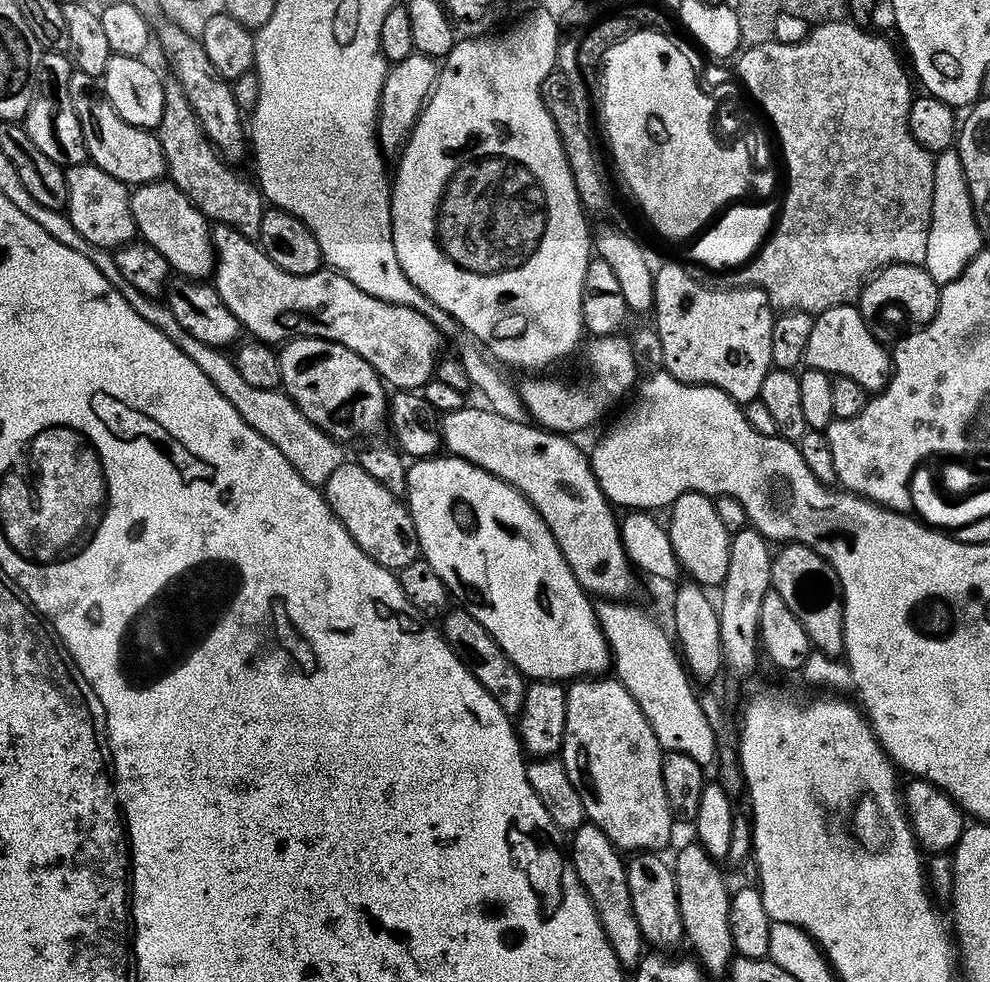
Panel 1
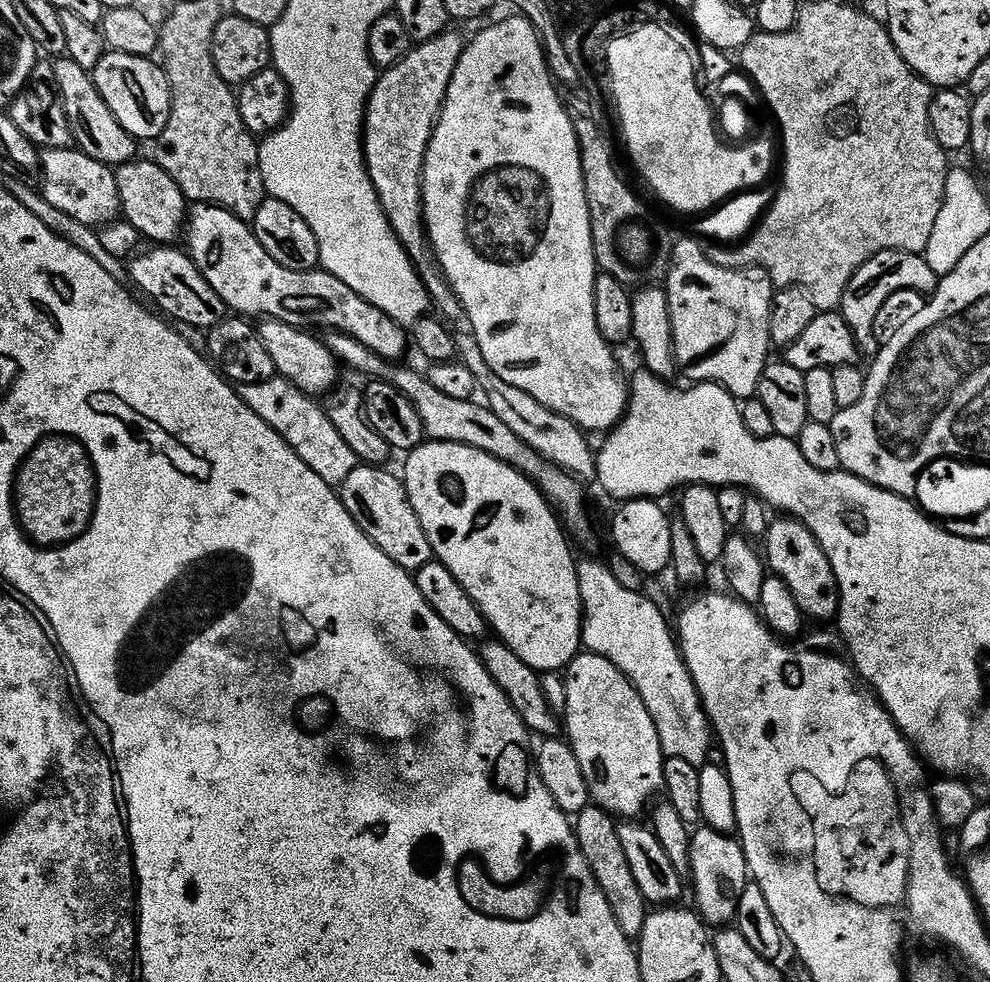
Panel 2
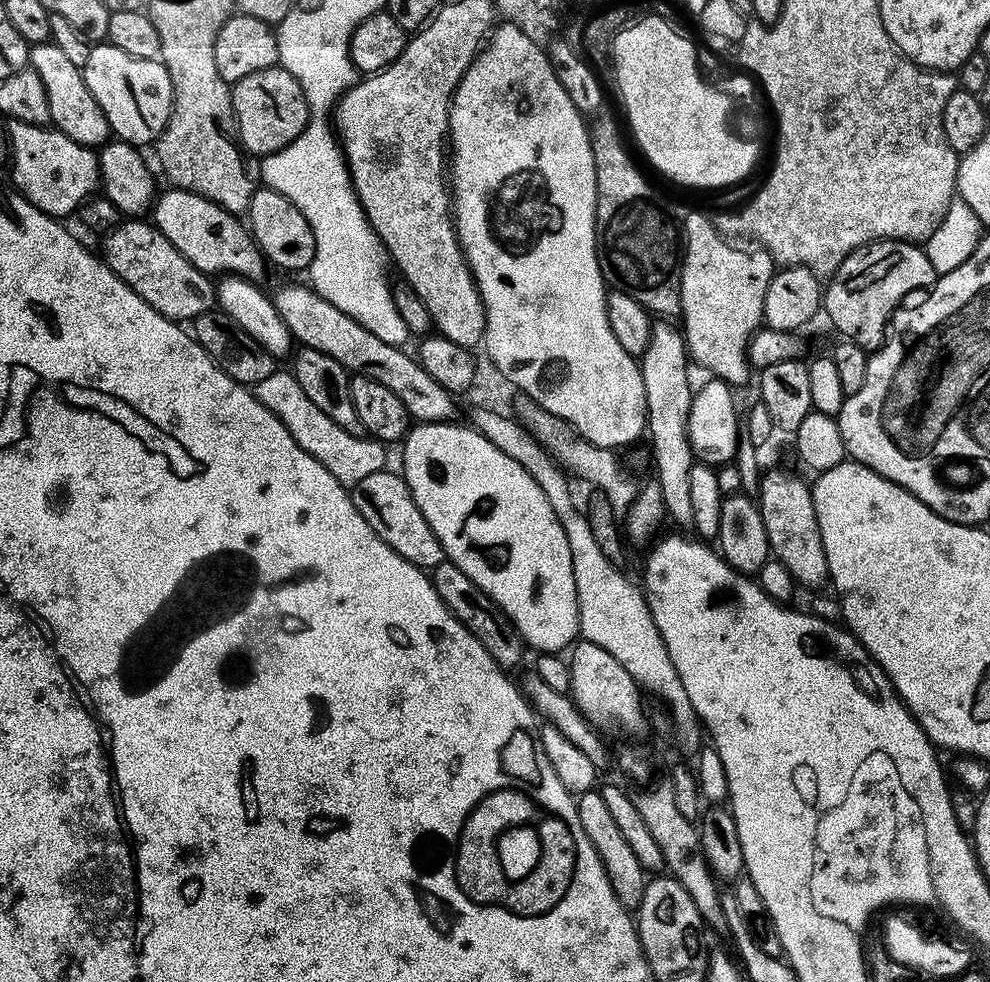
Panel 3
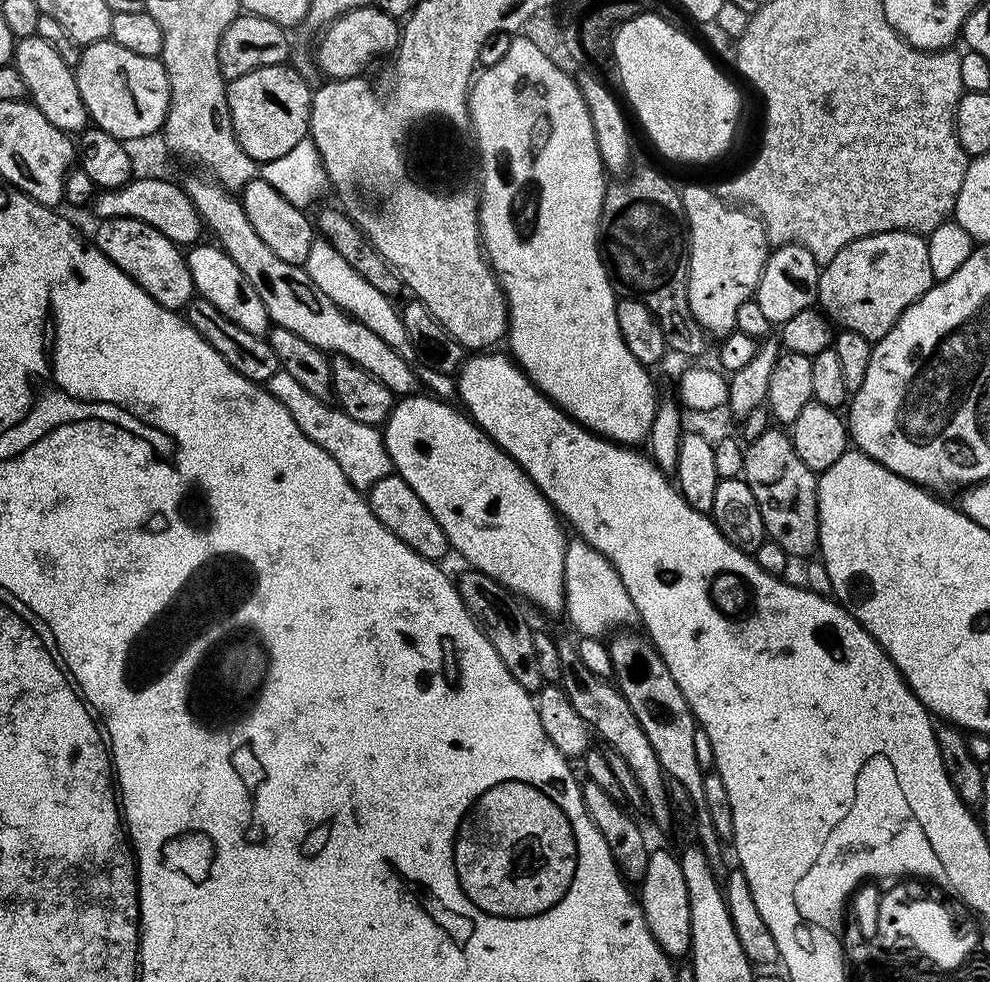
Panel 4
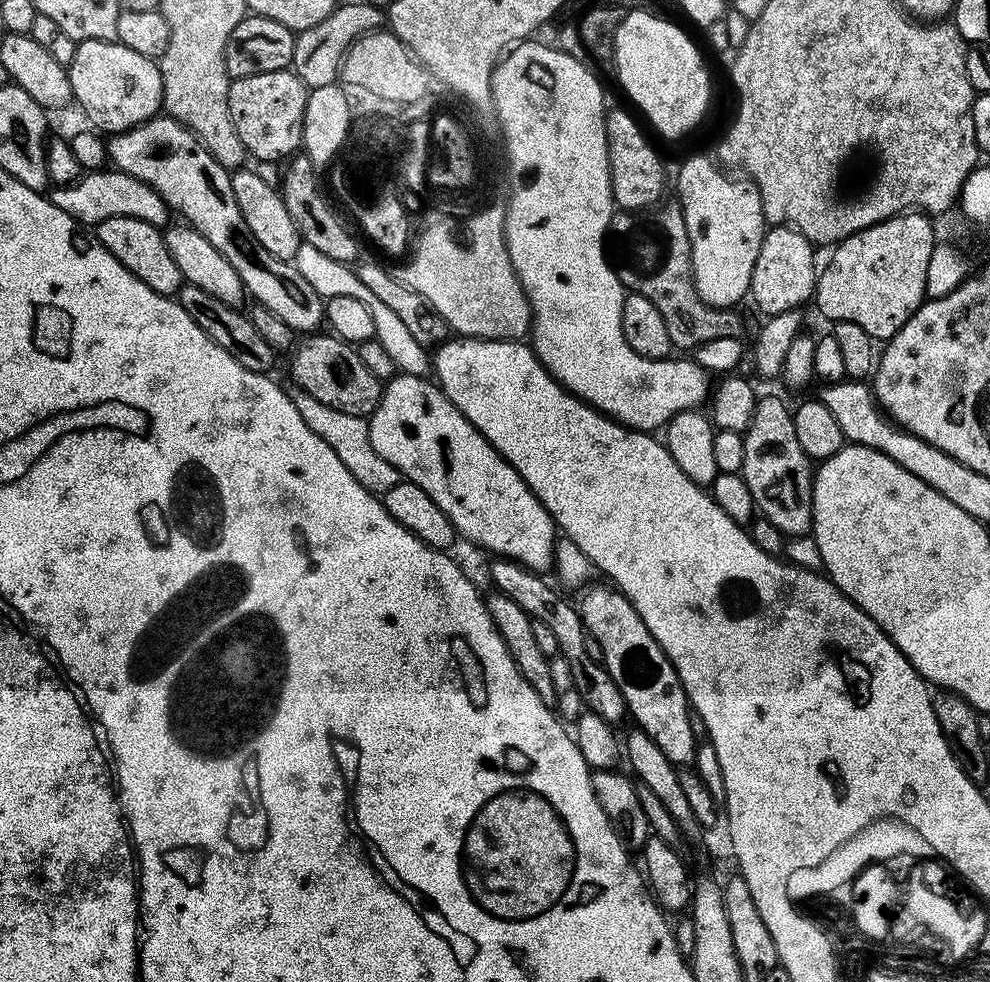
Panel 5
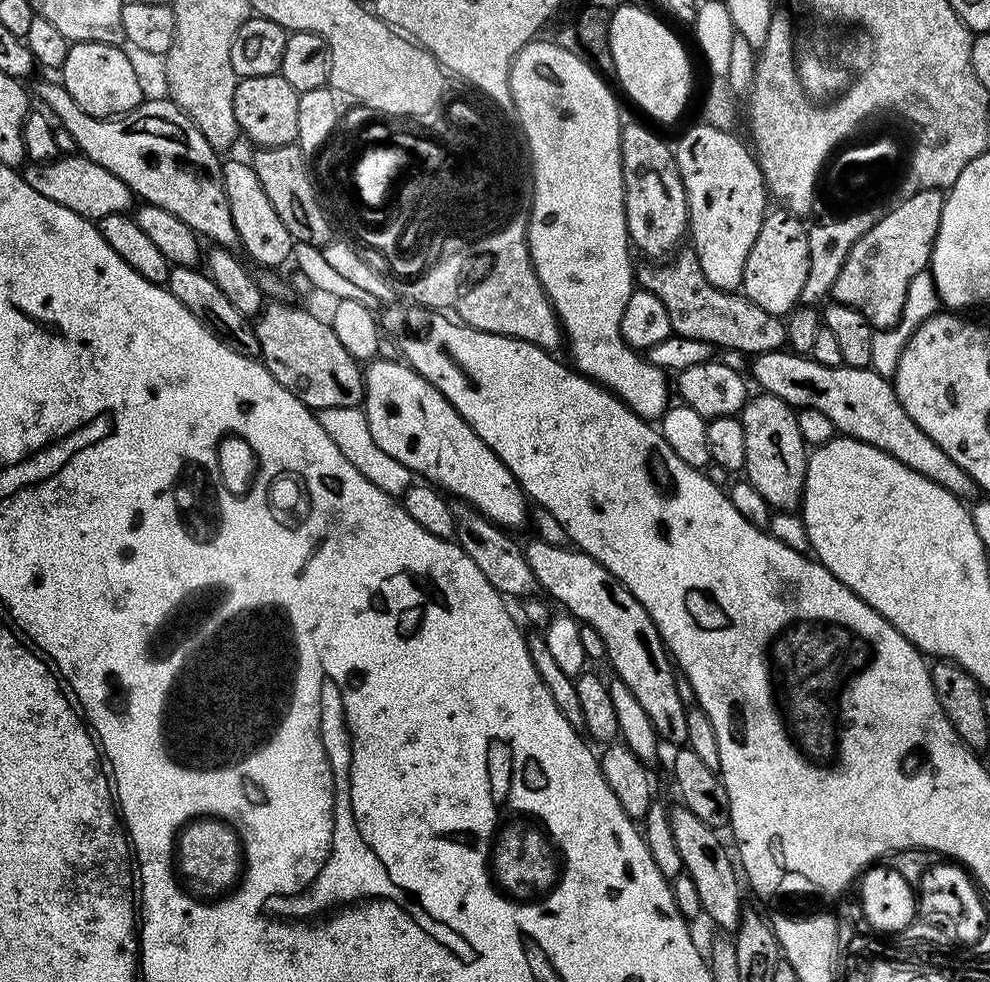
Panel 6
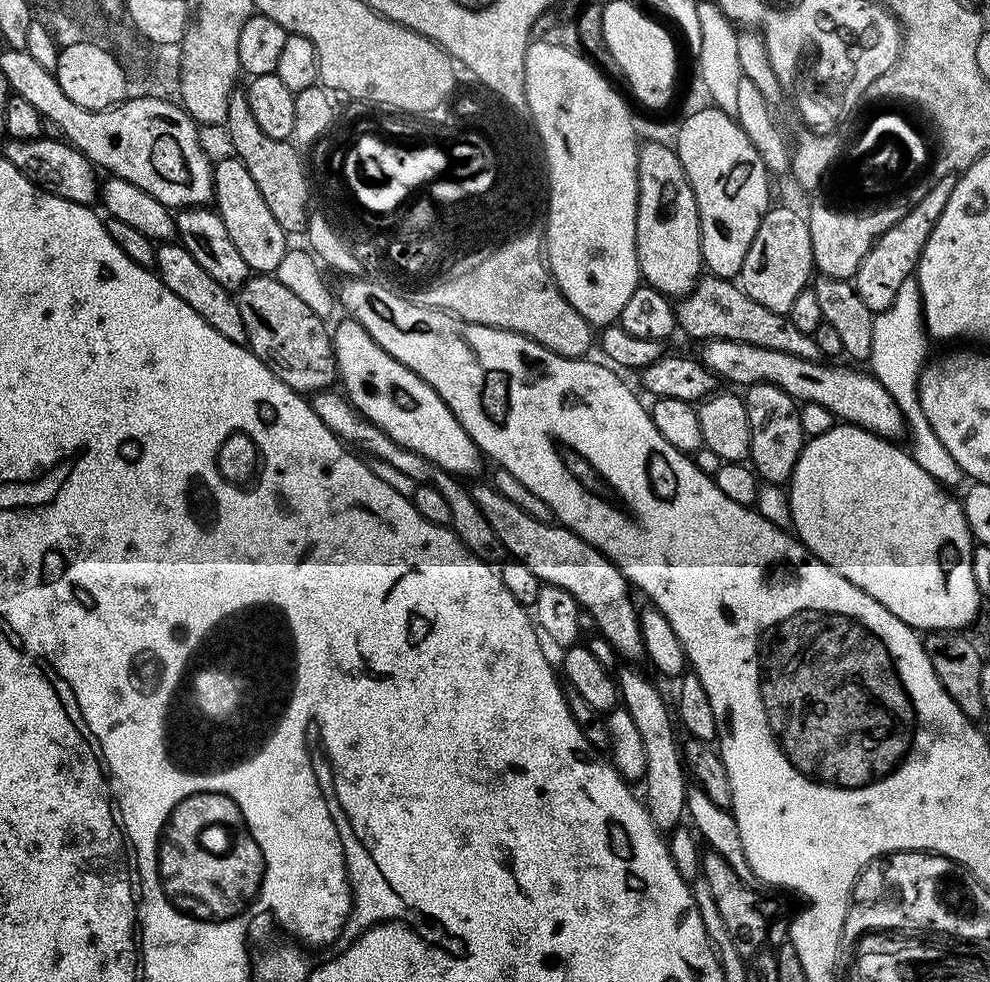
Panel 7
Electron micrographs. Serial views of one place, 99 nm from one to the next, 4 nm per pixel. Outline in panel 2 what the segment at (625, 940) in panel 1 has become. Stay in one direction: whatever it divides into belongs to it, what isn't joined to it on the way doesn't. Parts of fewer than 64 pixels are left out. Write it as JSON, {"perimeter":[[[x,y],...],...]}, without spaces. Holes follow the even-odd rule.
{"perimeter":[[[591,802],[583,810],[575,813],[572,820],[572,829],[576,832],[578,846],[586,858],[586,862],[590,866],[594,878],[598,882],[602,894],[606,894],[606,902],[610,902],[610,914],[614,914],[614,922],[618,922],[618,926],[622,926],[622,934],[626,934],[630,938],[636,938],[639,937],[642,930],[642,922],[648,917],[650,905],[647,900],[642,898],[642,894],[634,882],[634,873],[626,863],[626,853],[622,851],[622,842],[618,842],[618,830],[616,826],[617,821],[611,812],[607,812],[605,808],[600,808],[597,804]]]}

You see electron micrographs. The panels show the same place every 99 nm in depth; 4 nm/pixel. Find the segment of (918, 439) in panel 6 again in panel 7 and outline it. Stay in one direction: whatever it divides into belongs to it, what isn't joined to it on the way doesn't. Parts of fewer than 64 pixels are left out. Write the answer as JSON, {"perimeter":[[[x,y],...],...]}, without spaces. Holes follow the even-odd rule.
{"perimeter":[[[704,342],[699,345],[700,353],[698,359],[705,364],[717,378],[729,380],[732,384],[778,384],[782,390],[791,394],[793,400],[797,402],[811,402],[818,406],[826,406],[835,414],[837,418],[842,418],[843,423],[855,424],[868,432],[874,432],[878,436],[893,442],[899,441],[900,428],[902,432],[902,417],[898,410],[898,402],[890,398],[890,394],[884,392],[884,387],[876,382],[876,377],[871,374],[859,376],[852,370],[842,368],[827,368],[827,363],[820,360],[803,360],[794,358],[794,354],[782,354],[781,352],[771,352],[762,350],[762,346],[750,346],[749,344],[730,344],[727,342]]]}

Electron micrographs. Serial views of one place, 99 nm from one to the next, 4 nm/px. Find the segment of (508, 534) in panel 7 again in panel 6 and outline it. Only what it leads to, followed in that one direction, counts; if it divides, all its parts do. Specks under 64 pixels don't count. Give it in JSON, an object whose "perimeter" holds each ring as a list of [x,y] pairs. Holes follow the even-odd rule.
{"perimeter":[[[532,538],[529,544],[523,545],[523,550],[541,589],[545,593],[548,591],[547,595],[553,601],[556,599],[569,616],[581,624],[594,626],[606,645],[606,660],[612,663],[614,676],[629,687],[649,716],[659,739],[669,740],[672,746],[683,745],[688,708],[678,698],[675,689],[678,672],[664,647],[664,639],[658,634],[650,614],[646,614],[642,602],[638,602],[638,598],[634,598],[634,594],[630,594],[630,590],[626,590],[626,586],[622,586],[606,566],[575,547],[563,548]]]}

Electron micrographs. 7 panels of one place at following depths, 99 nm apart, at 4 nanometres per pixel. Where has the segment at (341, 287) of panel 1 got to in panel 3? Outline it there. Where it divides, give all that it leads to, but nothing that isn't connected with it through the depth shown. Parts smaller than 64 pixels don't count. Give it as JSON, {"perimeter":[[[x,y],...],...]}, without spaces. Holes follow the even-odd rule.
{"perimeter":[[[175,186],[161,191],[157,195],[151,209],[150,220],[158,231],[166,234],[170,242],[196,269],[205,274],[220,272],[243,276],[246,280],[259,281],[266,269],[266,261],[252,238],[251,231],[243,223],[240,224],[233,213],[222,206],[210,202],[205,196],[188,192]]]}

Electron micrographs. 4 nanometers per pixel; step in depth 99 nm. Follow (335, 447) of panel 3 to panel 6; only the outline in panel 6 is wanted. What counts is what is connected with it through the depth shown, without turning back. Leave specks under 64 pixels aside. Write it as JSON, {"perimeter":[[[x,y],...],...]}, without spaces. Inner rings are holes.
{"perimeter":[[[330,406],[317,408],[315,413],[318,426],[326,430],[326,435],[334,441],[334,446],[342,450],[346,462],[350,462],[350,466],[354,466],[354,470],[358,470],[362,478],[370,478],[370,482],[374,482],[374,486],[378,486],[378,490],[382,490],[387,496],[403,497],[404,492],[414,482],[414,473],[402,466],[398,458],[390,458],[390,454],[386,454],[386,450],[382,450],[382,446],[374,442],[374,434],[370,434],[370,422],[363,407]]]}

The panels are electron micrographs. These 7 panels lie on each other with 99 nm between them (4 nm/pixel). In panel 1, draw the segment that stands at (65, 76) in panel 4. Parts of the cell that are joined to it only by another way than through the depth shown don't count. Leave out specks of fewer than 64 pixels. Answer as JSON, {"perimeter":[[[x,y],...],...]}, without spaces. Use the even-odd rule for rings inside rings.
{"perimeter":[[[73,71],[70,78],[70,98],[74,102],[78,122],[82,122],[82,138],[86,138],[89,161],[129,186],[149,184],[161,179],[167,168],[159,137],[149,129],[126,123],[117,115],[112,104],[104,99],[97,85],[95,88],[92,84],[95,84],[93,77]]]}

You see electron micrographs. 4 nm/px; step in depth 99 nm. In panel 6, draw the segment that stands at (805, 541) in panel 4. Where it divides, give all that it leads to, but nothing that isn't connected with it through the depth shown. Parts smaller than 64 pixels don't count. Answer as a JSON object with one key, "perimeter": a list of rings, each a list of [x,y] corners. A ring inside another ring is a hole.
{"perimeter":[[[761,391],[745,404],[739,418],[746,430],[746,462],[742,472],[747,480],[766,498],[768,507],[780,512],[795,513],[804,498],[809,449],[798,430],[797,409],[787,400]]]}

